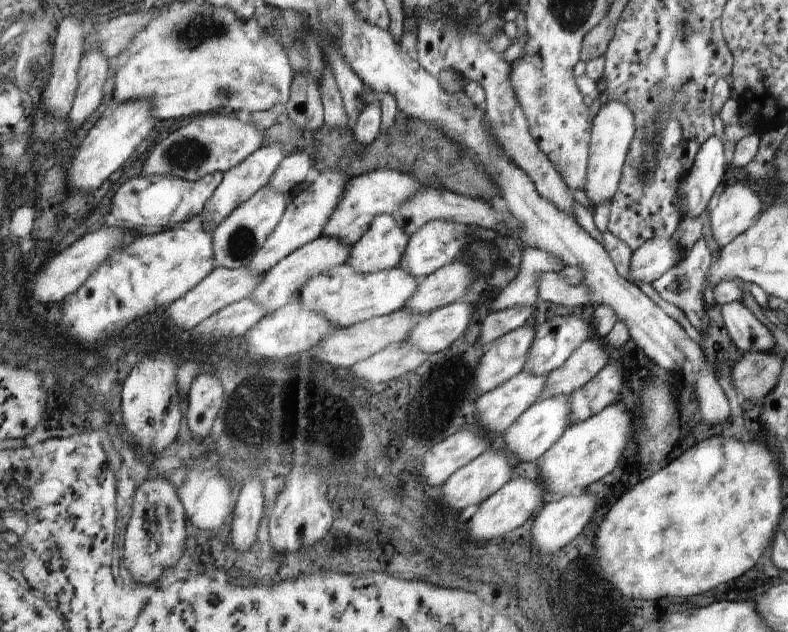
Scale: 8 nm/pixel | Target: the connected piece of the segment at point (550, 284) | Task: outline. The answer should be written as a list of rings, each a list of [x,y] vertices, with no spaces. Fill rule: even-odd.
[[[543,272],[537,276],[537,298],[552,304],[579,306],[589,304],[588,287],[568,284],[557,272]]]

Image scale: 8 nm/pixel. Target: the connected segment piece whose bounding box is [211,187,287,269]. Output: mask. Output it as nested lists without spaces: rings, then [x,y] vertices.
[[[262,187],[250,199],[235,208],[211,233],[214,240],[213,268],[237,269],[250,262],[254,252],[263,246],[280,224],[287,208],[285,197],[274,189]]]

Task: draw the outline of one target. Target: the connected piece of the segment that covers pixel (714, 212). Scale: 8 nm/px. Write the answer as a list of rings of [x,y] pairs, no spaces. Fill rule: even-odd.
[[[745,181],[725,187],[718,204],[709,213],[714,242],[725,247],[752,226],[761,210],[761,198]]]

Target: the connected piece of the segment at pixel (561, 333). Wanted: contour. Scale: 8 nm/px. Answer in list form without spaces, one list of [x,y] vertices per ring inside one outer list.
[[[555,316],[535,327],[538,334],[523,370],[536,376],[546,377],[562,366],[571,352],[592,336],[591,325],[574,316]]]

